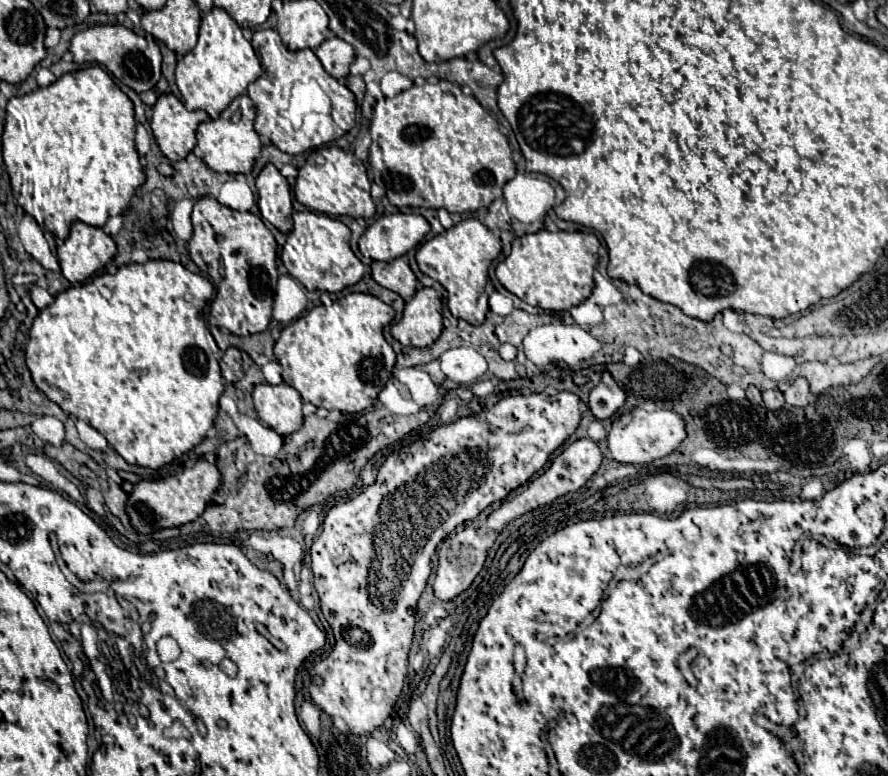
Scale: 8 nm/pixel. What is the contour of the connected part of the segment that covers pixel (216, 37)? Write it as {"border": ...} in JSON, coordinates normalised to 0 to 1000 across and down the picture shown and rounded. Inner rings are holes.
{"border":[[[240,10],[229,21],[222,59],[199,80],[199,111],[208,139],[231,142],[238,152],[244,152],[267,124],[278,121],[278,111],[294,95],[296,88],[283,54],[251,10]]]}

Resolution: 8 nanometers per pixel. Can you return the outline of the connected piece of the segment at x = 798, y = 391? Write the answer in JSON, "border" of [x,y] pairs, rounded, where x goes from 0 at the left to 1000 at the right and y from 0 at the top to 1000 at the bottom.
{"border":[[[900,485],[884,497],[882,508],[884,508],[884,518],[889,523],[909,523],[911,508],[913,508],[911,505],[911,492],[904,485]]]}

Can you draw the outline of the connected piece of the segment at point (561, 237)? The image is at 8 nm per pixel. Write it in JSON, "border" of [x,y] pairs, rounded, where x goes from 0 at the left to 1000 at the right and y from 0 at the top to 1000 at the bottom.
{"border":[[[609,296],[578,309],[575,327],[562,338],[560,361],[582,384],[611,399],[634,402],[666,381],[668,348],[672,340],[675,309],[659,299],[618,299]]]}

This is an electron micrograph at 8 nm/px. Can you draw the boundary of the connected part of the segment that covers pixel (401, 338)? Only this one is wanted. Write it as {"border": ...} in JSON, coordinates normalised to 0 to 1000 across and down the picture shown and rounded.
{"border":[[[474,371],[456,392],[454,410],[440,423],[440,430],[454,446],[483,446],[499,425],[497,379],[488,371]]]}

